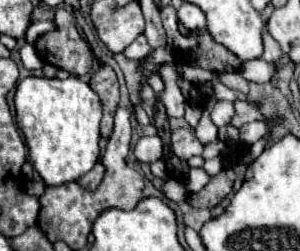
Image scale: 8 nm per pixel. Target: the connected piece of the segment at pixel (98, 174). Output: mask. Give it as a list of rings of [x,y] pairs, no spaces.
[[[98,161],[92,171],[88,171],[84,177],[78,179],[78,183],[80,183],[84,189],[92,191],[92,189],[96,189],[96,187],[100,185],[102,179],[104,179],[104,165],[100,165],[100,161]]]

